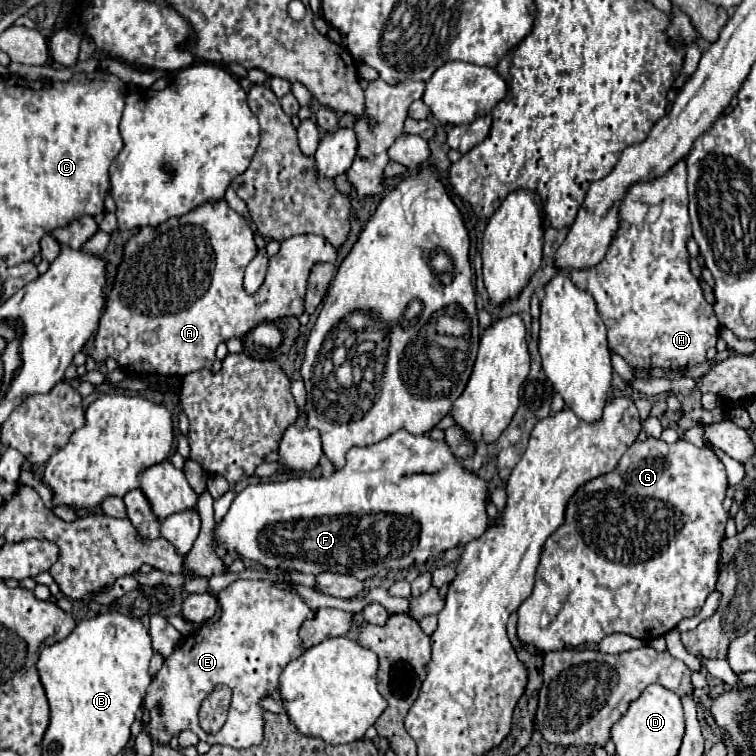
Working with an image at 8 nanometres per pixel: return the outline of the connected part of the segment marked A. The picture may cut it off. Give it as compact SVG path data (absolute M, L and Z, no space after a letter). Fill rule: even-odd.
M224 198L204 202L196 210L180 218L170 218L156 228L142 228L124 248L124 260L118 268L118 276L100 318L90 354L96 360L114 358L126 374L136 378L146 378L148 374L186 376L202 368L212 368L216 362L216 346L220 342L242 338L262 322L278 322L290 316L298 318L304 312L304 294L312 266L336 260L336 250L316 234L292 236L284 242L282 250L286 252L286 264L278 260L278 256L272 258L274 262L268 264L260 290L256 294L246 294L242 288L242 278L244 268L256 256L254 230L252 224L242 214L232 210Z

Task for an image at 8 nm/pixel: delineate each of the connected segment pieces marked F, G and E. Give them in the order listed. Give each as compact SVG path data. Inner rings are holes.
M398 430L396 434L392 434L390 438L386 438L384 442L366 446L366 448L352 448L346 454L346 464L342 470L336 470L330 478L310 478L310 476L302 476L302 478L290 478L286 482L276 482L276 484L254 484L254 486L246 486L232 502L228 514L224 516L222 524L216 526L214 530L214 544L220 540L226 550L234 550L238 554L242 554L244 558L262 564L264 568L288 568L288 570L298 570L298 572L310 572L310 574L320 574L320 572L338 572L338 574L350 574L356 576L360 580L368 580L372 578L380 568L392 568L392 570L402 570L408 568L412 564L424 564L428 560L428 556L432 556L434 552L442 554L446 550L452 550L460 544L468 544L476 538L480 538L488 526L488 512L486 512L486 502L490 500L488 494L488 482L484 478L480 478L476 472L466 470L460 464L460 458L450 450L450 446L444 440L432 440L428 436L414 436L406 430Z
M648 438L644 442L636 440L626 450L626 454L622 456L622 460L618 462L614 472L608 472L604 476L598 476L598 478L582 484L576 490L576 494L570 498L570 502L566 506L564 524L548 538L548 542L542 550L540 566L536 570L534 592L516 610L516 614L518 614L518 638L524 644L532 644L536 650L546 654L546 652L564 650L564 646L580 646L580 644L600 642L604 636L610 636L610 634L616 634L616 632L622 632L622 634L628 634L628 636L634 636L634 638L642 638L642 640L660 638L668 630L676 628L680 620L696 616L702 610L706 596L716 588L716 580L718 580L720 542L724 538L724 526L728 522L728 512L722 508L726 488L728 488L728 482L726 482L724 464L716 458L712 448L708 448L708 446L706 448L696 448L694 444L690 444L686 440L678 440L674 444L666 444L666 442L656 440L656 438Z
M236 580L230 586L226 586L218 594L218 598L222 604L222 616L212 624L204 624L200 632L196 632L194 636L188 636L184 644L164 660L162 668L156 672L152 684L148 686L144 708L150 714L150 722L142 722L142 730L148 732L152 744L168 746L170 740L178 736L182 730L192 730L194 734L198 734L200 740L208 744L224 744L238 750L262 744L266 720L260 700L278 690L278 678L284 666L304 652L298 632L306 620L312 620L316 616L316 610L312 610L294 588L292 590L278 588L276 580ZM216 686L228 686L232 690L232 702L222 730L218 734L206 734L198 726L198 710L206 696L214 692ZM158 704L162 706L162 716L156 712Z

